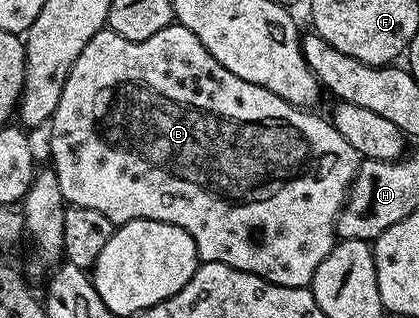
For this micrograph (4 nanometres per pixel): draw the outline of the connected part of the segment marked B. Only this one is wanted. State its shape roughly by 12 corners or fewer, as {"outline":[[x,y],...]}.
{"outline":[[177,23],[80,51],[67,205],[307,288],[360,164]]}

